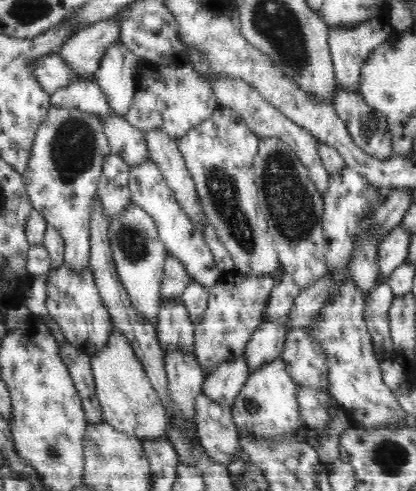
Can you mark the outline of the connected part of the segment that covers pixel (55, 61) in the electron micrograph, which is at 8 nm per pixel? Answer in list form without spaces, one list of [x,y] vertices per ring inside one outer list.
[[[46,54],[42,58],[36,58],[32,70],[40,88],[50,94],[58,88],[65,88],[80,80],[86,80],[86,77],[73,72],[72,67],[59,54]]]

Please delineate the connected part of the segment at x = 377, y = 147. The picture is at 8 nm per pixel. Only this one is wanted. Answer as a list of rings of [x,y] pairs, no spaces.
[[[337,86],[335,97],[336,100],[333,100],[333,108],[337,116],[344,122],[355,146],[364,151],[366,155],[370,155],[380,161],[393,158],[392,140],[390,140],[388,134],[388,120],[385,120],[382,116],[378,116],[376,112],[372,112],[372,109],[368,107],[366,101],[360,96],[360,90],[348,92],[346,89]]]

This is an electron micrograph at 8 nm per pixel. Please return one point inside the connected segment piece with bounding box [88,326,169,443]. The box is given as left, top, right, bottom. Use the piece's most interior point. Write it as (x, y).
(130, 404)

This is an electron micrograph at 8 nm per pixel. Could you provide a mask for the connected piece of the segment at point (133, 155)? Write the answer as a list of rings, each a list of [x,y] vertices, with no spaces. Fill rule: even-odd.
[[[116,114],[100,115],[100,121],[104,121],[103,133],[108,137],[112,155],[120,157],[129,166],[139,165],[151,159],[144,132],[132,127],[126,119]]]

